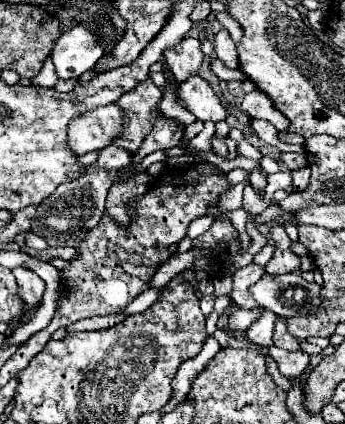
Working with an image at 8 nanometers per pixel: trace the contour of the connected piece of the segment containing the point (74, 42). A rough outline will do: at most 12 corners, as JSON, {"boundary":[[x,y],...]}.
{"boundary":[[85,26],[63,32],[49,54],[61,80],[91,70],[103,48]]}

